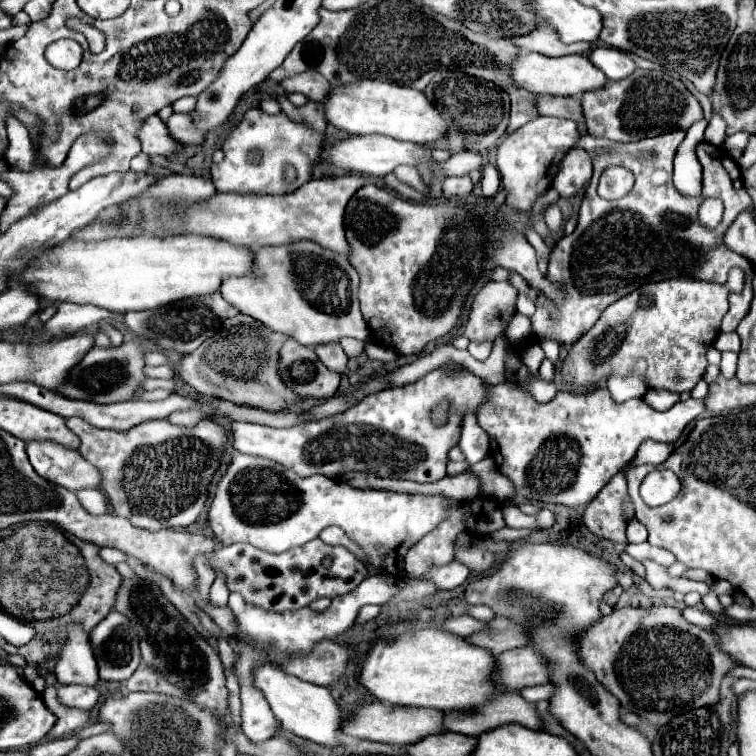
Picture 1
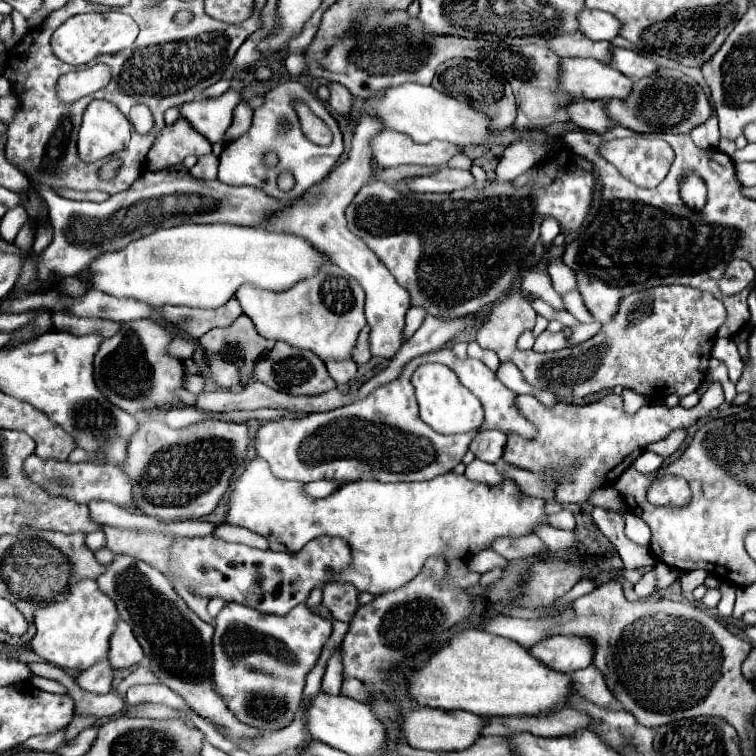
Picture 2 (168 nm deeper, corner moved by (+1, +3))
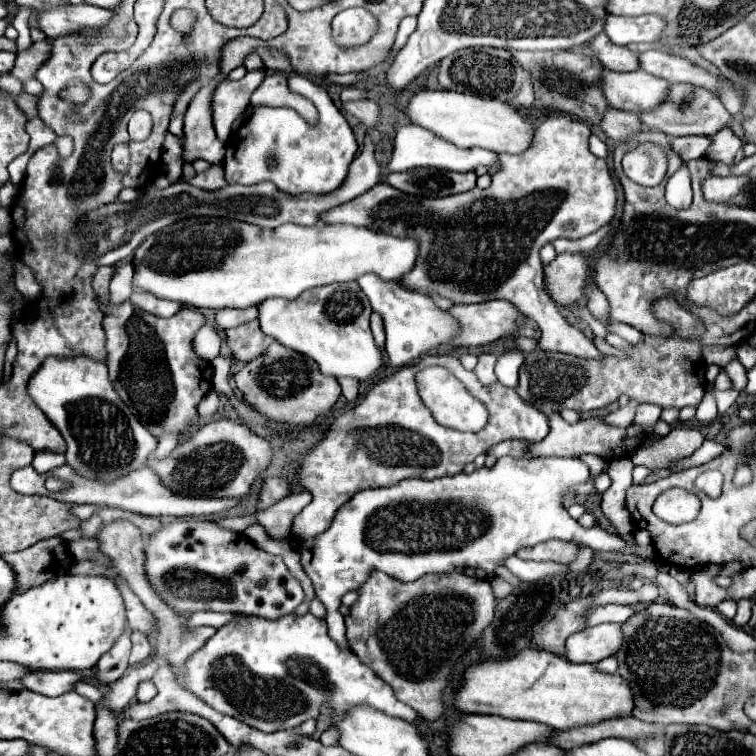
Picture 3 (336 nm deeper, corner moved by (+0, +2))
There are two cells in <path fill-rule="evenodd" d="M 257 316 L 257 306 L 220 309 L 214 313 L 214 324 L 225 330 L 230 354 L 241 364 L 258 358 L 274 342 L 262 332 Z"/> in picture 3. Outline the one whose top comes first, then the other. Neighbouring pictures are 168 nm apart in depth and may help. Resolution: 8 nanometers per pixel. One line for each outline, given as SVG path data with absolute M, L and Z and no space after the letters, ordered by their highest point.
M249 306L249 308L227 308L220 309L214 313L215 325L222 330L229 328L237 328L240 324L250 322L257 319L257 306Z
M258 319L240 324L237 328L229 328L225 334L232 358L241 364L258 358L274 342L272 337L262 332Z

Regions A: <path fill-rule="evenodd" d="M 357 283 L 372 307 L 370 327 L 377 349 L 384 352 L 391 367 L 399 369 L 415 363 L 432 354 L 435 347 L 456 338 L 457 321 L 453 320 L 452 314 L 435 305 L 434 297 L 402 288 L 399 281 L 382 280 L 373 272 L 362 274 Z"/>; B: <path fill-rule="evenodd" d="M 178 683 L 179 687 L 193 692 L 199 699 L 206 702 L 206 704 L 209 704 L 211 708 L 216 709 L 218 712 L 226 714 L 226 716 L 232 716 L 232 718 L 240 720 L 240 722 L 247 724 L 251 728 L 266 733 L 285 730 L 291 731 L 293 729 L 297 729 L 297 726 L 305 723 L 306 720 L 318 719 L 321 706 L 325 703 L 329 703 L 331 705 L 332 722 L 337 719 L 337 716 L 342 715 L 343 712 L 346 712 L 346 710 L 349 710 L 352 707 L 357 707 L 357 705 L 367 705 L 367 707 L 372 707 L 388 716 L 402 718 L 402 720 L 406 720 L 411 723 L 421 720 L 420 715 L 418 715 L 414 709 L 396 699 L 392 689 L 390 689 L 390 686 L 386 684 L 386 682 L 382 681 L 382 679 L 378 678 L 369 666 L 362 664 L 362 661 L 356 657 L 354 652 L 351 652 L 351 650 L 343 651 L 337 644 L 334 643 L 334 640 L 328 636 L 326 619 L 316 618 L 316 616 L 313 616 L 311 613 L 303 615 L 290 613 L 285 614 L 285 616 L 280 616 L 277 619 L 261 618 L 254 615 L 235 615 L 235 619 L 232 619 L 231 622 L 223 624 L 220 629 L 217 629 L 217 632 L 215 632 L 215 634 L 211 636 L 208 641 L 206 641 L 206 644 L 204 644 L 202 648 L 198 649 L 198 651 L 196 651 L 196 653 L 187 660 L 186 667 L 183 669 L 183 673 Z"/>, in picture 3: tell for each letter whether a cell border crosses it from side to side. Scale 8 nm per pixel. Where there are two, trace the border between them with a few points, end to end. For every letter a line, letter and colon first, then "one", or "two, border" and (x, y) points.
A: two, border (373, 313), (377, 313), (383, 323), (384, 351)
B: one

